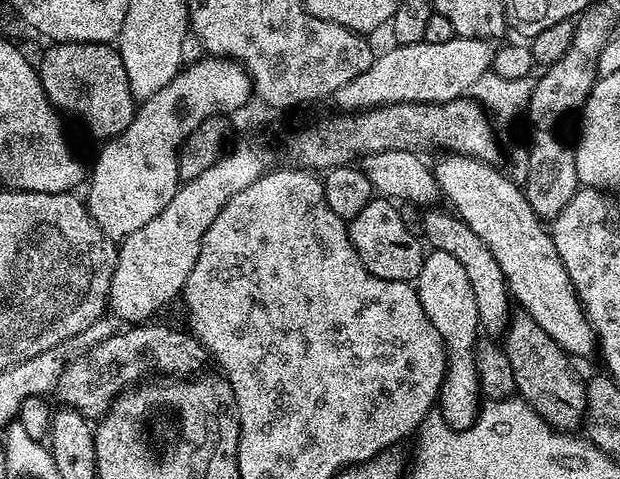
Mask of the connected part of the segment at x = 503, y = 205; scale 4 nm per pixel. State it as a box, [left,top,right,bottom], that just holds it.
[432,154,598,357]

